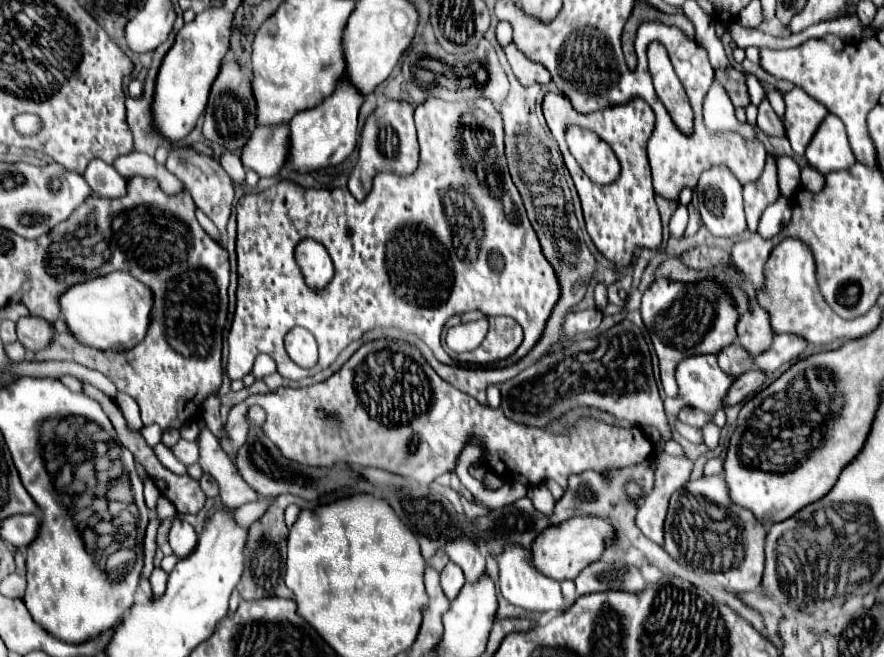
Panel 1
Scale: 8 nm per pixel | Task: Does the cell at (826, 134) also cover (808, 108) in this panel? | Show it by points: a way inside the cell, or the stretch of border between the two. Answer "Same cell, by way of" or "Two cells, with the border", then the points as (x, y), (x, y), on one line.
Two cells, with the border (804, 155), (807, 145), (811, 142), (819, 125), (821, 125), (823, 119), (829, 113)

